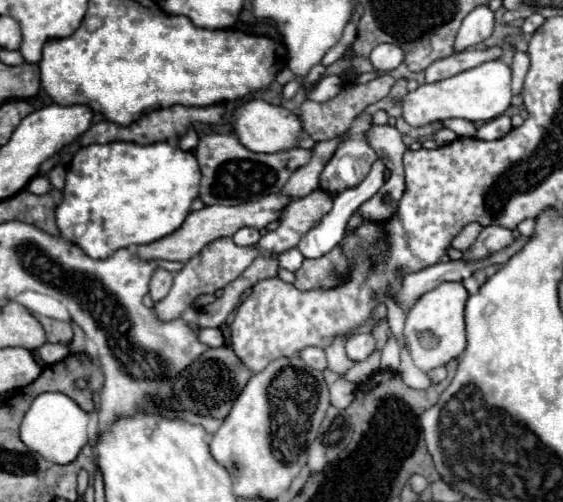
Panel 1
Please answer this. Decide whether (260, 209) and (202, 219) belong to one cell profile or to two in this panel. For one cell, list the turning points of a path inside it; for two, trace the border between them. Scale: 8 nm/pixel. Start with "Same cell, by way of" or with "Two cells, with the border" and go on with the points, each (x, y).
Same cell, by way of (231, 212)

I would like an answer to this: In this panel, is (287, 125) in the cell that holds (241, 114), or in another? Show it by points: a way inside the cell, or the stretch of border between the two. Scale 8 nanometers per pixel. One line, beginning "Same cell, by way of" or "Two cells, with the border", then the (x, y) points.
Same cell, by way of (264, 124)

